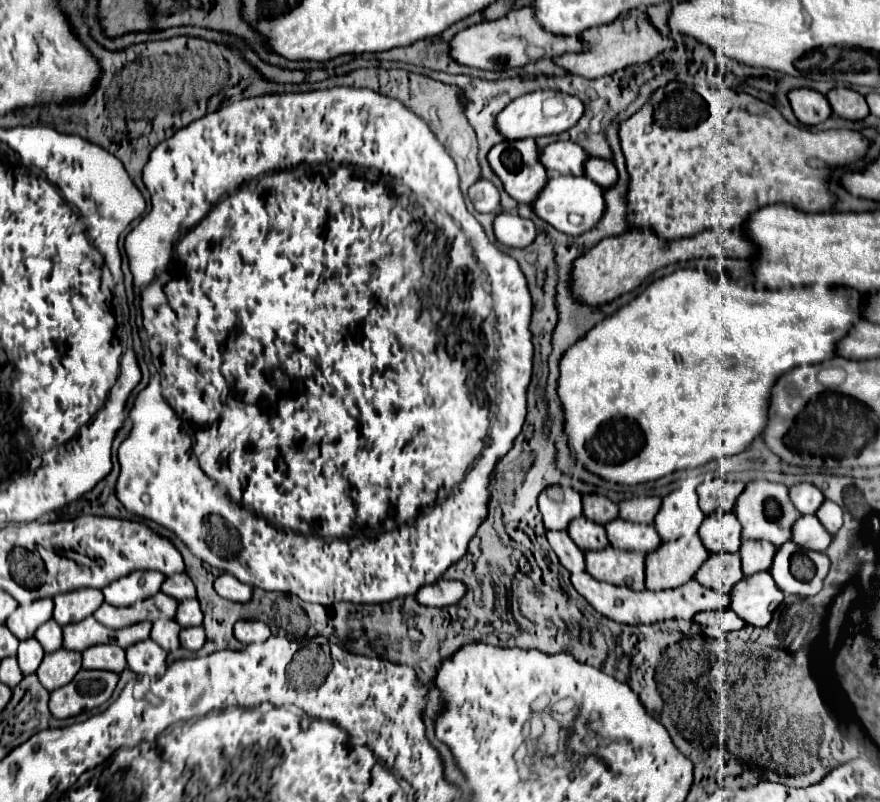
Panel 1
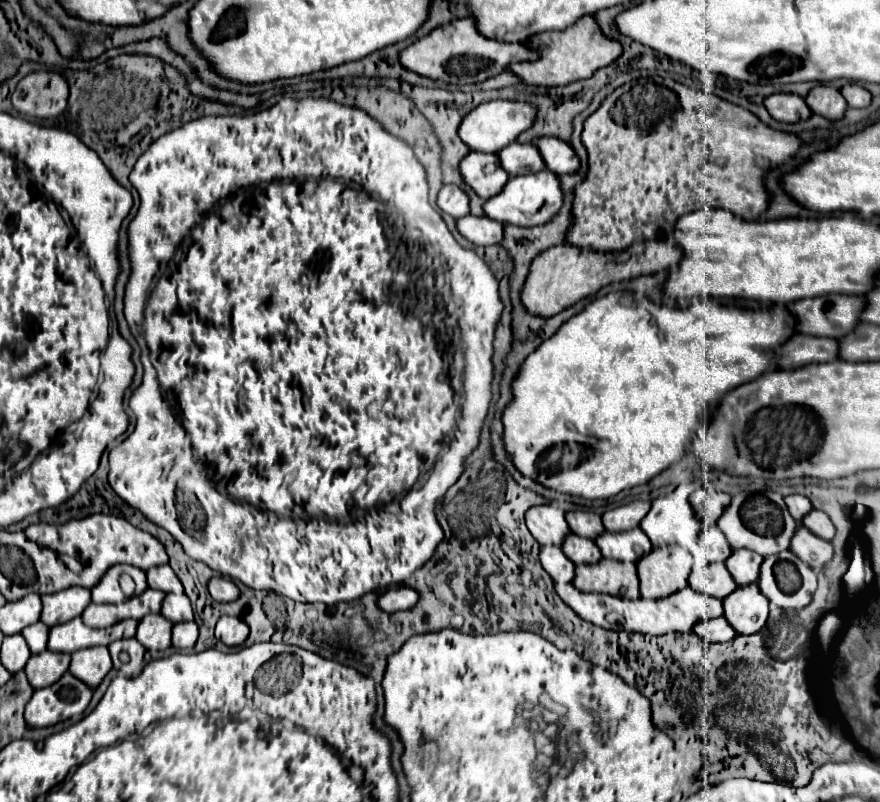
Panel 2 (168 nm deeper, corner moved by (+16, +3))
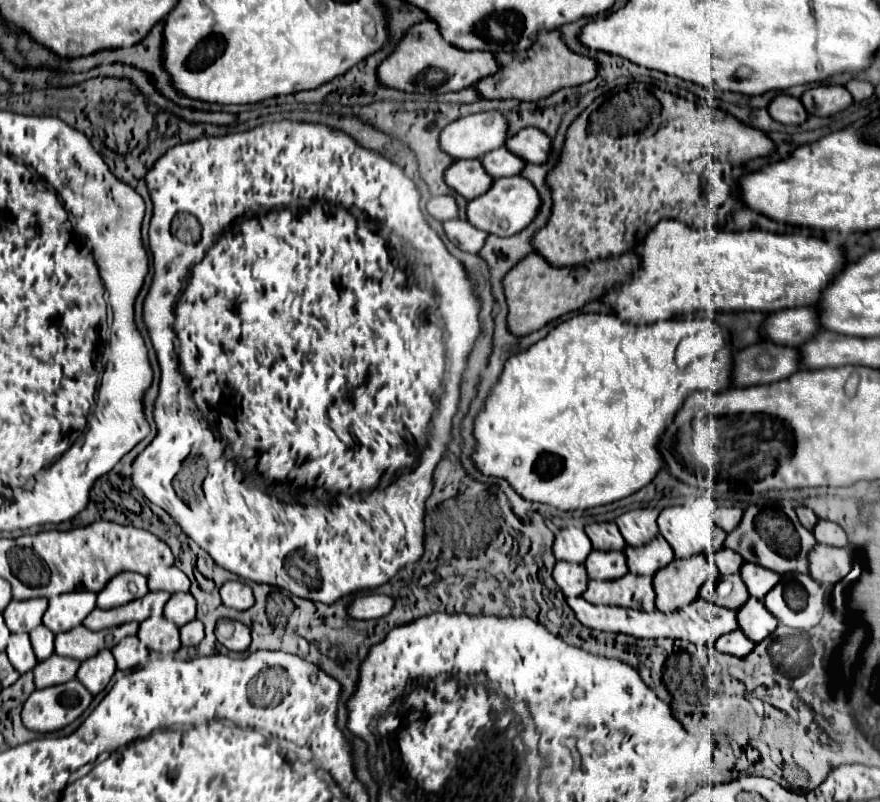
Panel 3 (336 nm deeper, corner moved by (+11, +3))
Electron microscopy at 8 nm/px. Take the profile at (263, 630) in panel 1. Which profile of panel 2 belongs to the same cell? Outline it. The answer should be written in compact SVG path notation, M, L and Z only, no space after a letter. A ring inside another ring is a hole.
M222 616L216 624L216 638L226 646L240 646L248 638L248 626L240 618Z

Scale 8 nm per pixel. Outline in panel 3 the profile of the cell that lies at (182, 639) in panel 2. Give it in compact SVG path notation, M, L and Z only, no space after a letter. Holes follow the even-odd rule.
M191 620L189 624L181 626L181 644L183 646L197 646L203 640L203 624L199 620Z

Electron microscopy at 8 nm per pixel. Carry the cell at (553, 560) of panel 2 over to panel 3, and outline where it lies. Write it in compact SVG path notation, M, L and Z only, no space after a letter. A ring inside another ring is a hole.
M559 560L553 568L553 578L563 590L565 598L581 596L587 588L587 572L583 564L569 564L565 560Z

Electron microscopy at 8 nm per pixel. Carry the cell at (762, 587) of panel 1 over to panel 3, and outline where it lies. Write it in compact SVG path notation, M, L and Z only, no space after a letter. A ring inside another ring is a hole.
M749 598L739 610L737 610L737 620L739 620L739 628L743 630L743 634L753 640L755 644L761 642L763 638L767 638L775 626L777 626L777 618L773 614L769 614L765 608L761 610L761 600L757 598Z

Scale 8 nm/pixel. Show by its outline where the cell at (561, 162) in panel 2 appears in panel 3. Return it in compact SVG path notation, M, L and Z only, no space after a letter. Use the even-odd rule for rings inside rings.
M525 128L509 138L505 146L531 164L545 164L551 152L551 138L537 128Z

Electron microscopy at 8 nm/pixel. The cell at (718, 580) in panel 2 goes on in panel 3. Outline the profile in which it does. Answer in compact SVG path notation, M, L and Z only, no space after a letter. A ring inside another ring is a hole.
M739 574L729 576L729 582L733 584L731 592L729 592L725 598L719 598L719 596L717 596L715 602L717 602L719 606L725 606L725 608L731 608L731 610L737 610L737 608L741 608L741 604L745 604L745 600L749 598L749 592L747 592L747 588L745 588L745 584L743 584L743 580L741 580Z

